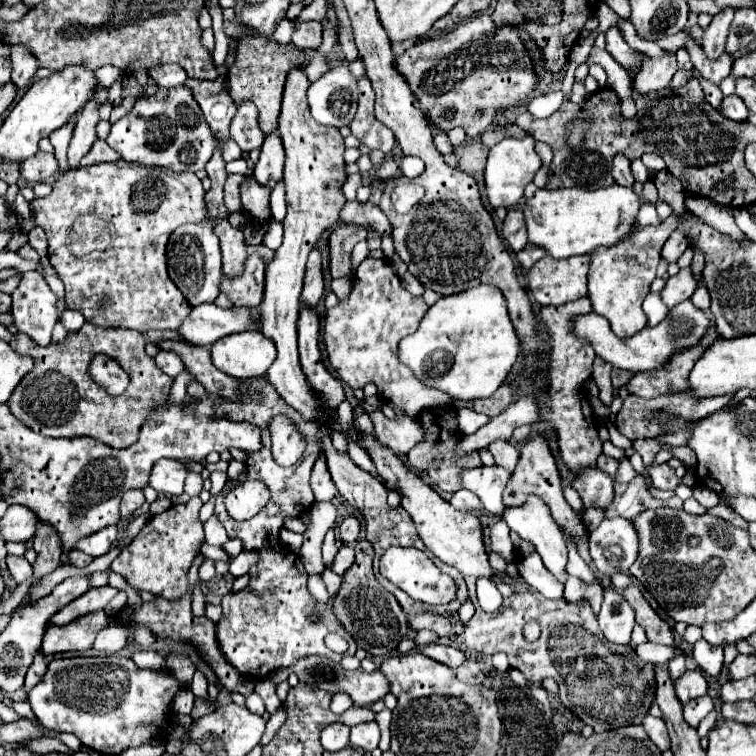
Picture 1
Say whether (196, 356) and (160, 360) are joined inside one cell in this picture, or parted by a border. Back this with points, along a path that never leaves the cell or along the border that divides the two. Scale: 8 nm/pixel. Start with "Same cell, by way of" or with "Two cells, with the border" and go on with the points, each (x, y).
Two cells, with the border (160, 350), (176, 353), (181, 358), (182, 364), (184, 365), (184, 370)

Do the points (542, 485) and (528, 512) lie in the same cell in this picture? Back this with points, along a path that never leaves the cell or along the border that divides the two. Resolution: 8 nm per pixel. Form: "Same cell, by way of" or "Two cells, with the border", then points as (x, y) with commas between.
Two cells, with the border (506, 508), (523, 505), (530, 494), (537, 494), (549, 506), (553, 519), (562, 527), (565, 533)

